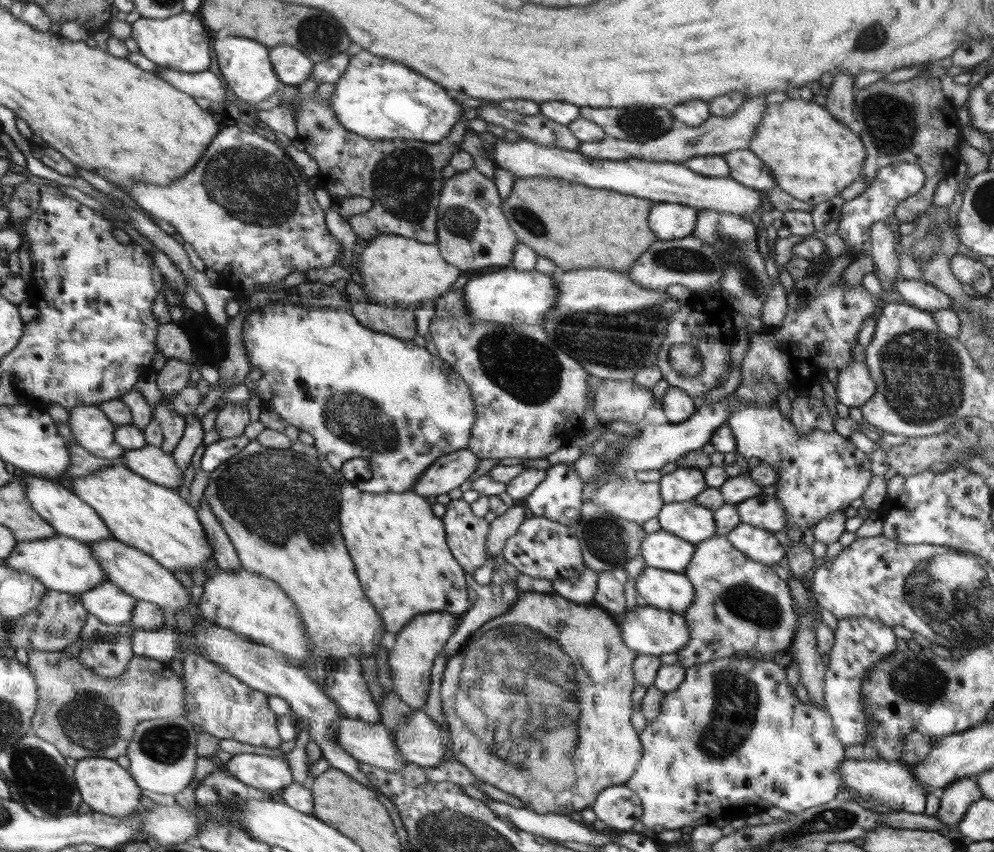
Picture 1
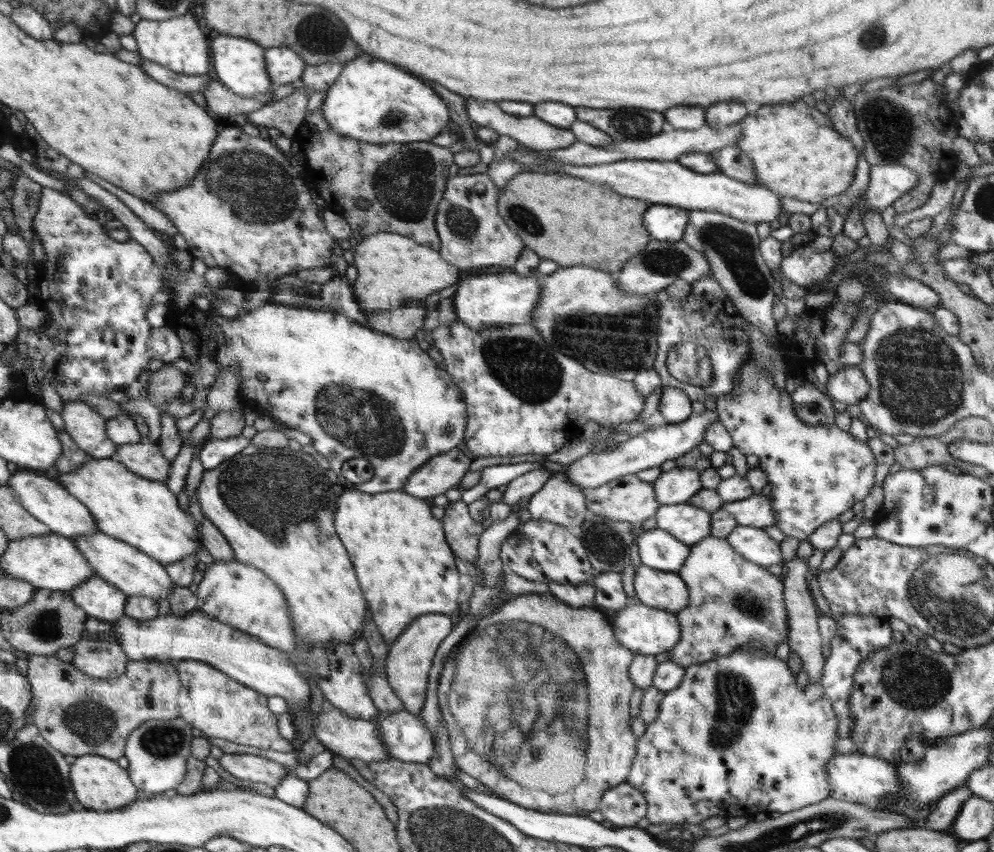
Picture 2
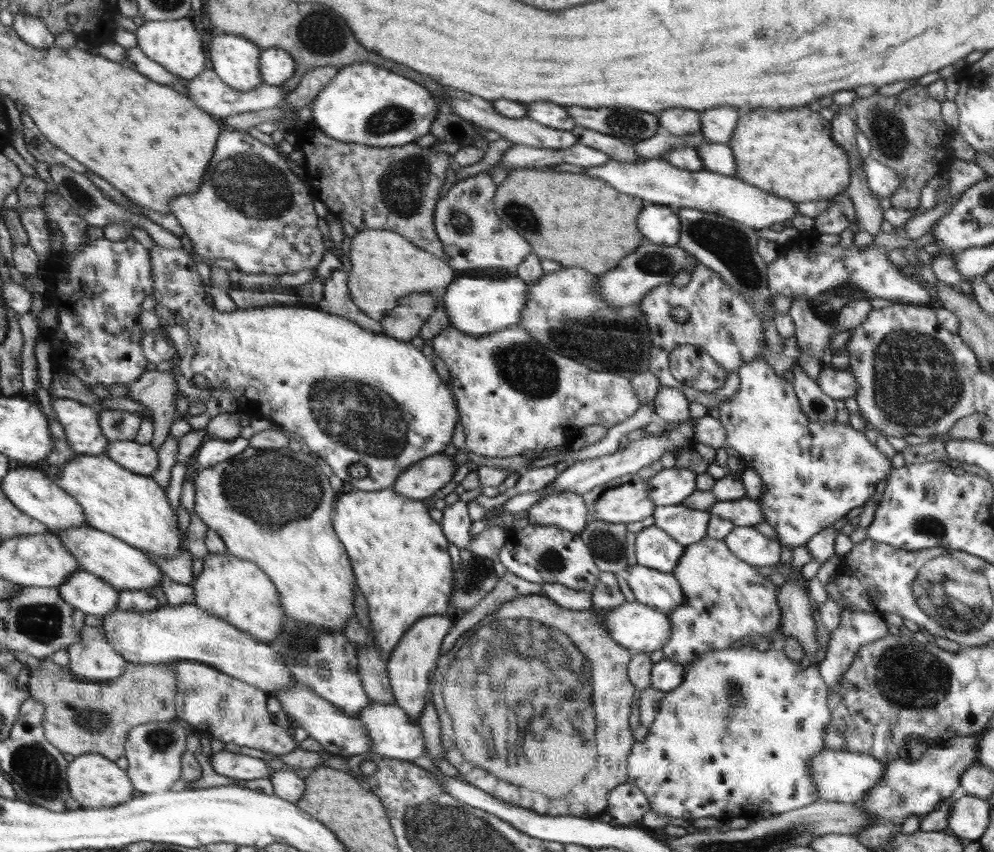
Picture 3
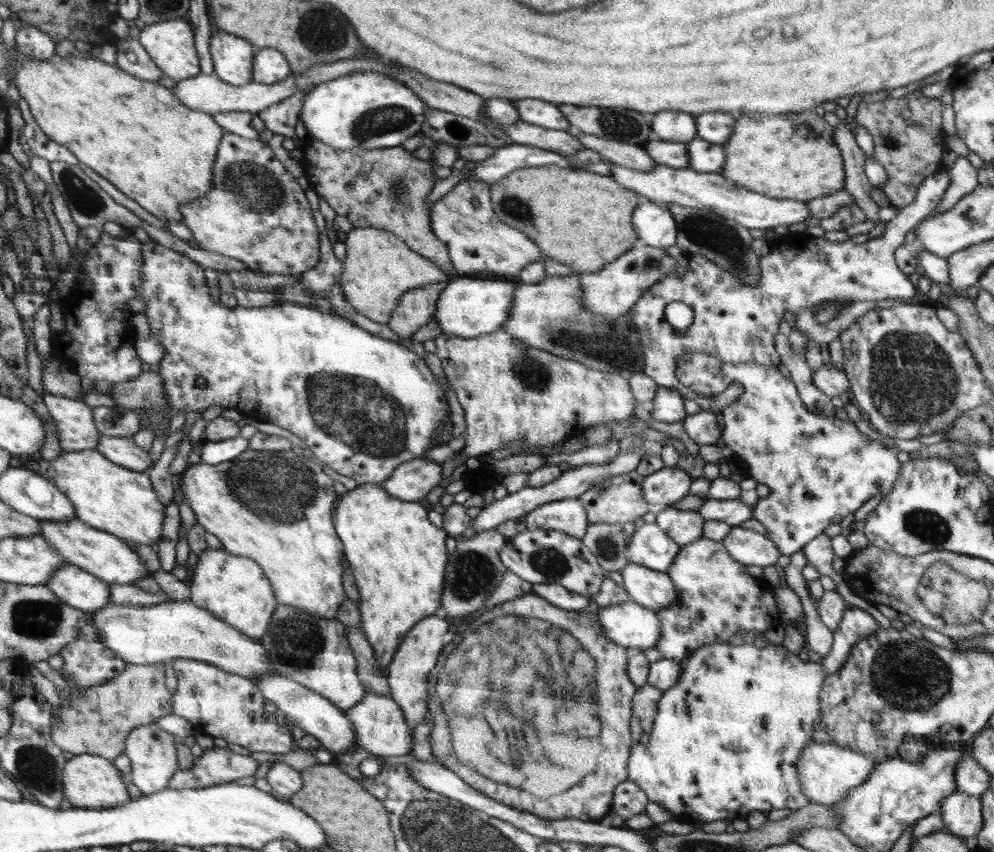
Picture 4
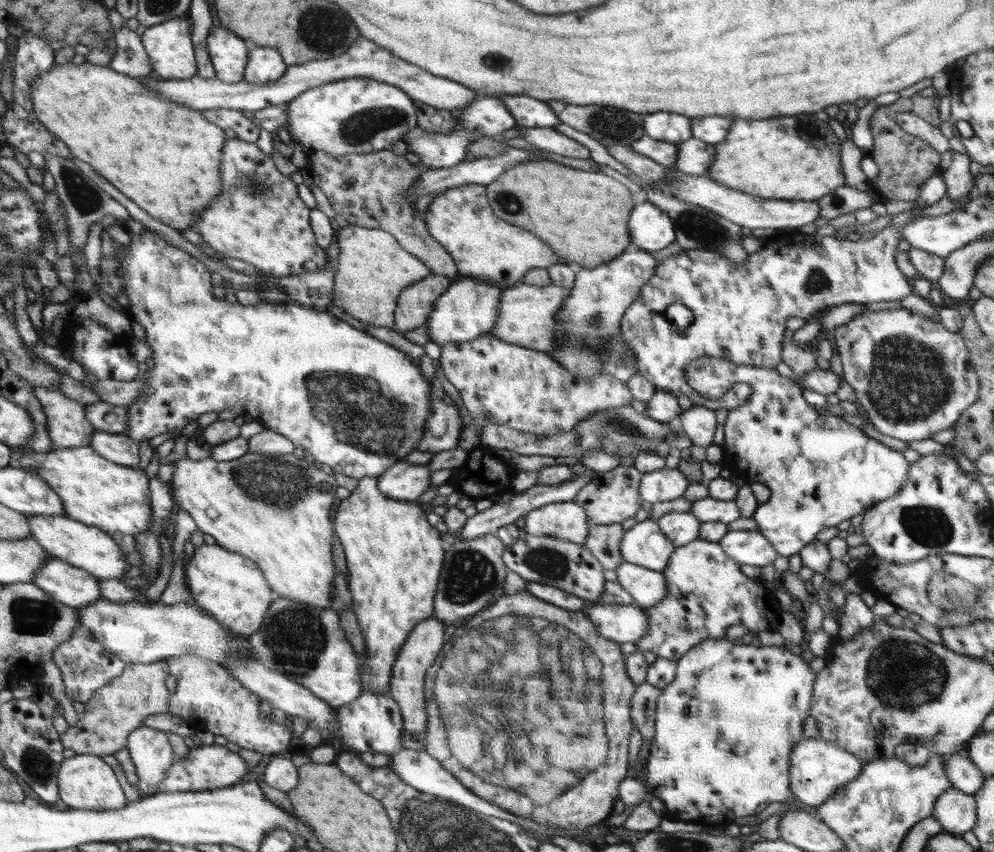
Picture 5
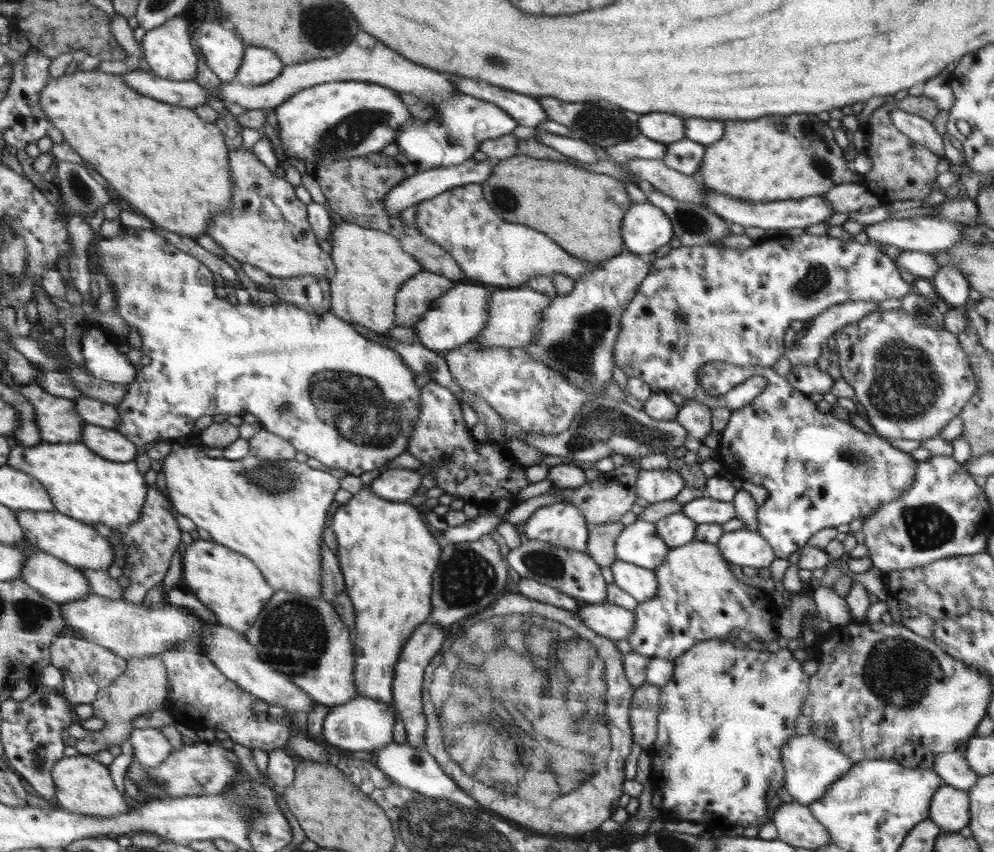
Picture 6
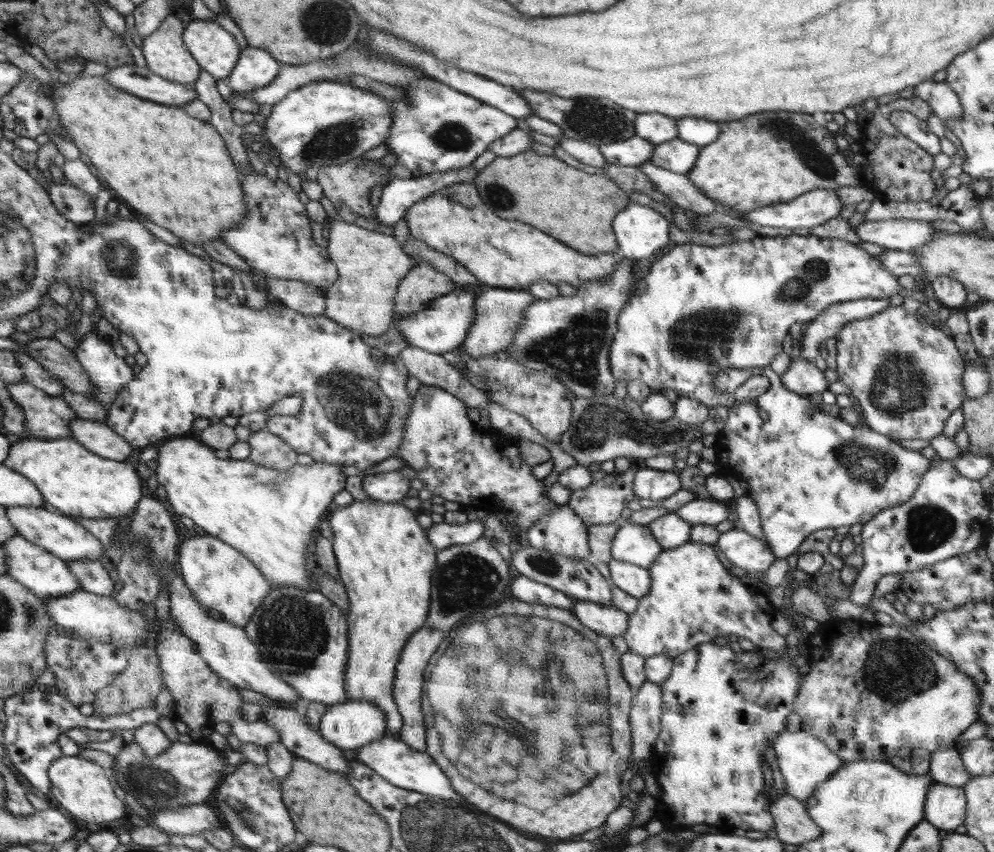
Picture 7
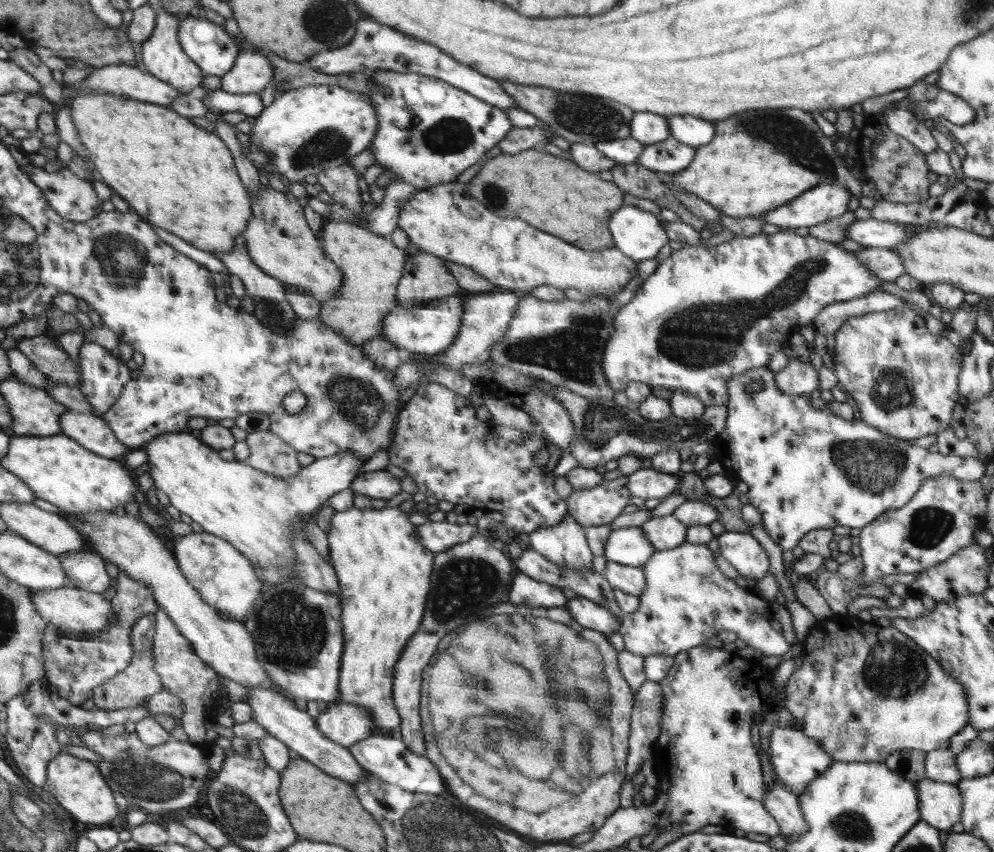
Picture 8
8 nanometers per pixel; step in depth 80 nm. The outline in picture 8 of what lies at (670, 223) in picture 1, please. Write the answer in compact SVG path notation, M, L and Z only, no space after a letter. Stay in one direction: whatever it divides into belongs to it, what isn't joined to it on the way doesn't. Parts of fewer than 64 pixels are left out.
M634 205L618 209L609 230L614 230L613 242L618 242L617 249L639 262L654 259L660 248L671 242L657 217Z

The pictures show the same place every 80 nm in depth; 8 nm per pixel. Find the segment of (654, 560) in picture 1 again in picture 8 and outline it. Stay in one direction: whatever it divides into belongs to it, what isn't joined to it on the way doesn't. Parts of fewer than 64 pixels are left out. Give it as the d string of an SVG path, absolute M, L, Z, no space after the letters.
M640 527L614 530L604 548L606 561L618 562L627 566L642 567L656 554L654 544L646 541Z

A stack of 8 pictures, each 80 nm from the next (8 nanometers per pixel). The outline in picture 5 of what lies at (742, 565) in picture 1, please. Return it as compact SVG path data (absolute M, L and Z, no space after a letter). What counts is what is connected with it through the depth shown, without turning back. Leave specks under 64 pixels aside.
M697 539L689 544L686 544L685 546L676 547L674 554L670 556L668 566L666 566L666 568L664 568L664 570L661 572L666 580L666 585L668 585L668 596L664 598L664 600L662 600L657 607L645 609L645 614L648 614L649 625L647 628L649 629L645 632L645 635L641 639L638 639L635 642L635 646L640 653L654 652L658 656L657 658L677 662L680 658L682 658L682 656L684 656L684 654L686 654L686 652L689 651L689 649L697 644L700 644L700 642L702 642L704 639L724 639L726 629L730 628L730 626L734 626L734 624L741 624L742 626L746 626L746 628L748 628L751 632L757 631L758 633L762 632L763 630L772 629L777 624L778 616L782 611L782 608L777 606L774 594L772 594L768 588L764 588L764 586L756 584L755 579L746 577L746 575L741 572L741 565L730 559L730 557L728 557L724 551L722 551L720 544L716 542L709 542L705 539Z

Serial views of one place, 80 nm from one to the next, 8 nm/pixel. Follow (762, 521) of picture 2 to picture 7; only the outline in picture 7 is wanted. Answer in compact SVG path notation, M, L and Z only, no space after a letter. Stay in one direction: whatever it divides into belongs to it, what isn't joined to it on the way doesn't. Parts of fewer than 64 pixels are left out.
M693 498L675 513L690 525L717 525L727 520L730 510L722 501Z

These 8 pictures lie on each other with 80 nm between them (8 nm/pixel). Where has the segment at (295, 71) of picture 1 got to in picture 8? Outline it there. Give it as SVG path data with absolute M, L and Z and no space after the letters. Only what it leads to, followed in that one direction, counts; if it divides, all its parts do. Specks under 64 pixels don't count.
M248 51L240 52L240 56L237 58L236 64L228 74L224 74L220 78L222 81L222 91L231 94L252 94L261 93L264 88L272 84L272 80L275 77L275 68L273 62L258 52Z

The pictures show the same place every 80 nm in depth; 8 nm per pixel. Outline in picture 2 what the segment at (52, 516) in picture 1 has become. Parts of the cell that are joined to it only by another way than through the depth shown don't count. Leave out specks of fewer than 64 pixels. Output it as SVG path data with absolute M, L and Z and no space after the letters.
M20 469L20 472L13 474L7 485L13 487L25 509L36 519L40 519L42 523L52 528L53 533L73 539L76 536L86 536L86 534L100 532L96 527L94 516L88 508L75 496L72 496L61 484L46 477L44 473Z

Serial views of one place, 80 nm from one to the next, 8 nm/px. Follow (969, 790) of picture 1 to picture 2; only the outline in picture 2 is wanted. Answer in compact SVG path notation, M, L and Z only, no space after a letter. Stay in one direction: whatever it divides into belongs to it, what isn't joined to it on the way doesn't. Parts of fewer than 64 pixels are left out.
M964 785L948 791L935 802L931 813L925 818L923 827L928 830L948 832L968 795L967 787Z

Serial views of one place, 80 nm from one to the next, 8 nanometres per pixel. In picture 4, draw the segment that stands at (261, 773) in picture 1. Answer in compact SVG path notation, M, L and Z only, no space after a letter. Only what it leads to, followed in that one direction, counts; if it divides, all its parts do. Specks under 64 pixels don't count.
M215 746L195 758L193 769L182 771L179 768L170 780L168 788L208 788L230 783L252 776L259 765L251 756L237 754L228 747Z

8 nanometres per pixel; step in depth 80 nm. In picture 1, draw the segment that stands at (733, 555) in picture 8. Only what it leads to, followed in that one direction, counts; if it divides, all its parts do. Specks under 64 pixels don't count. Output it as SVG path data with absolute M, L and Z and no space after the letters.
M741 523L726 536L726 539L734 549L762 565L778 564L785 556L785 548L776 539L776 534L761 527Z

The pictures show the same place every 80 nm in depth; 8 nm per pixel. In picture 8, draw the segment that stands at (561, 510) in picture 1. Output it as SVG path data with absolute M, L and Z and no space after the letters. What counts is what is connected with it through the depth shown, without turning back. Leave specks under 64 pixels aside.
M567 514L558 525L534 531L529 543L529 549L560 569L593 569L593 552L574 516Z

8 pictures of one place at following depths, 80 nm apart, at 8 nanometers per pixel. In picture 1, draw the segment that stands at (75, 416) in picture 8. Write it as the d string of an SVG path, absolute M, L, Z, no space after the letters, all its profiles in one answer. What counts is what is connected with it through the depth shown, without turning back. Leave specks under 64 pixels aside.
M146 445L137 449L125 449L122 457L124 465L142 475L142 478L176 491L182 485L184 470L177 466L173 455L166 454L161 447Z

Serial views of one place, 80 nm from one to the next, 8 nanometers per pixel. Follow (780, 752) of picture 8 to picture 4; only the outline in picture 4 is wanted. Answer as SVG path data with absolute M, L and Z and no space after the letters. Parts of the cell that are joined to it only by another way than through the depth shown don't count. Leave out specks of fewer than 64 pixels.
M808 743L797 762L797 777L801 782L802 794L813 804L830 806L844 800L846 794L855 786L867 781L877 762L854 750L845 749L836 743Z

